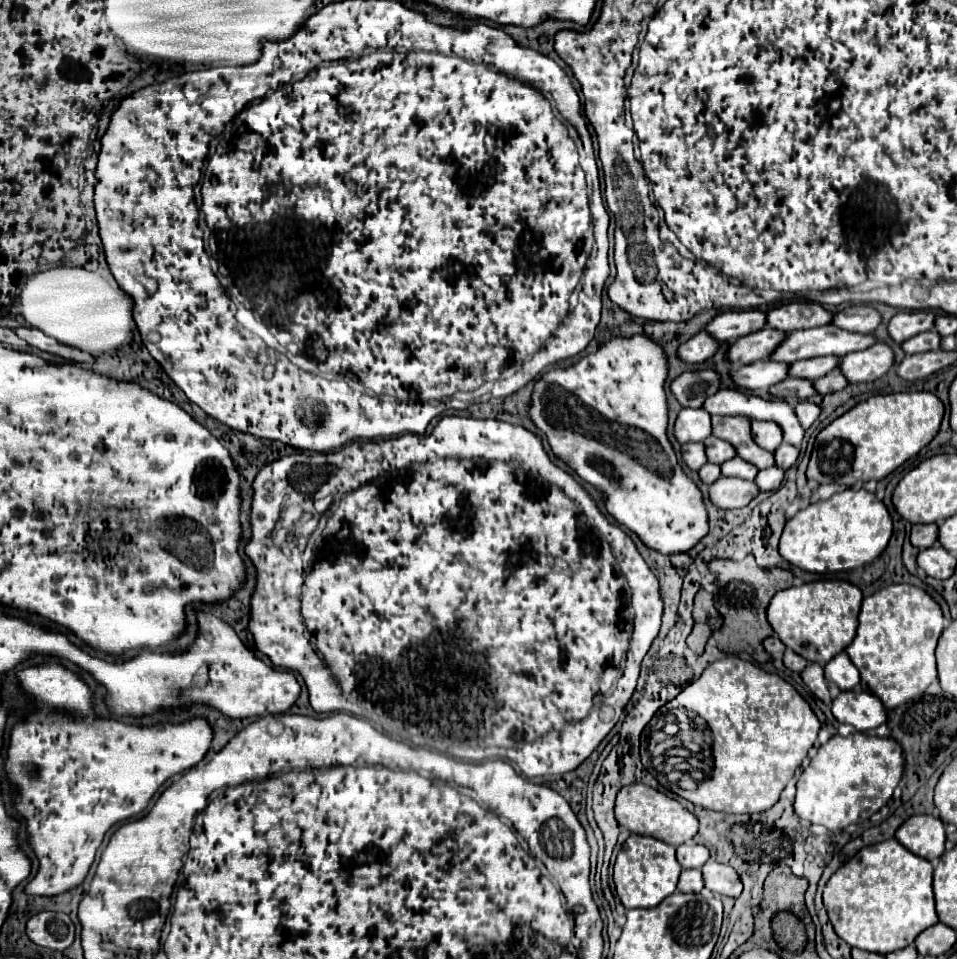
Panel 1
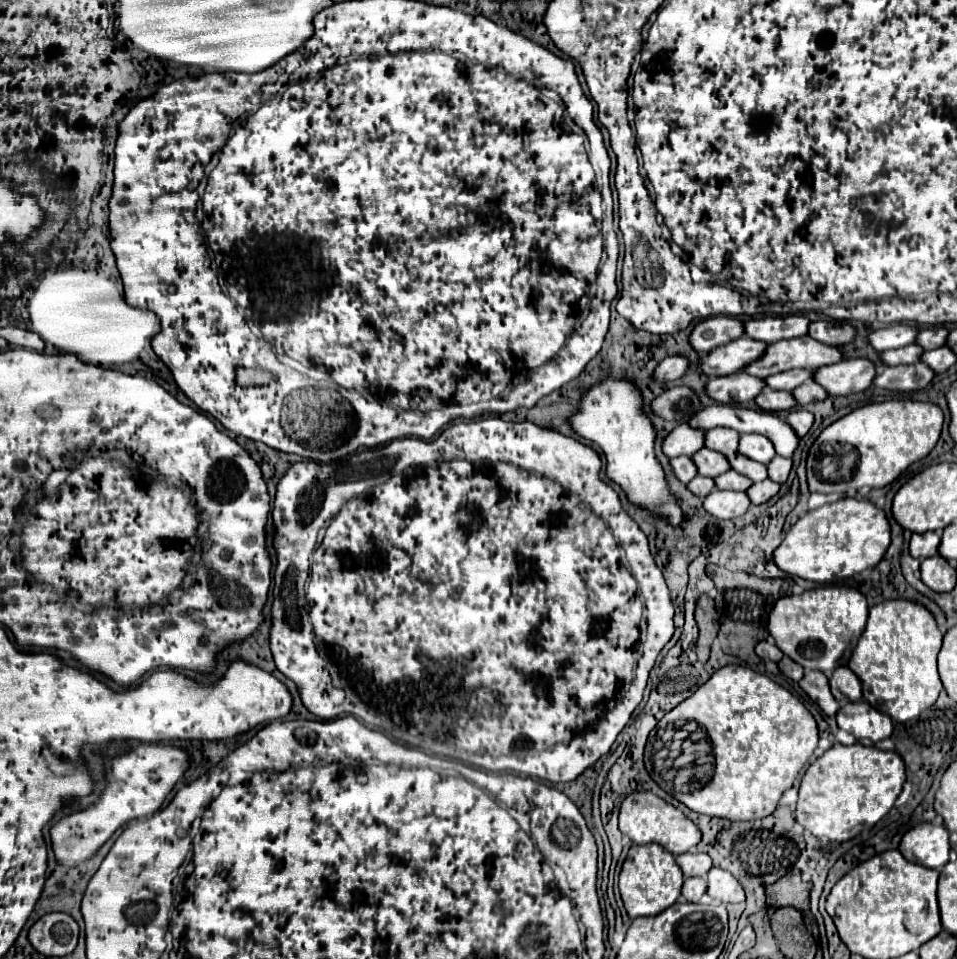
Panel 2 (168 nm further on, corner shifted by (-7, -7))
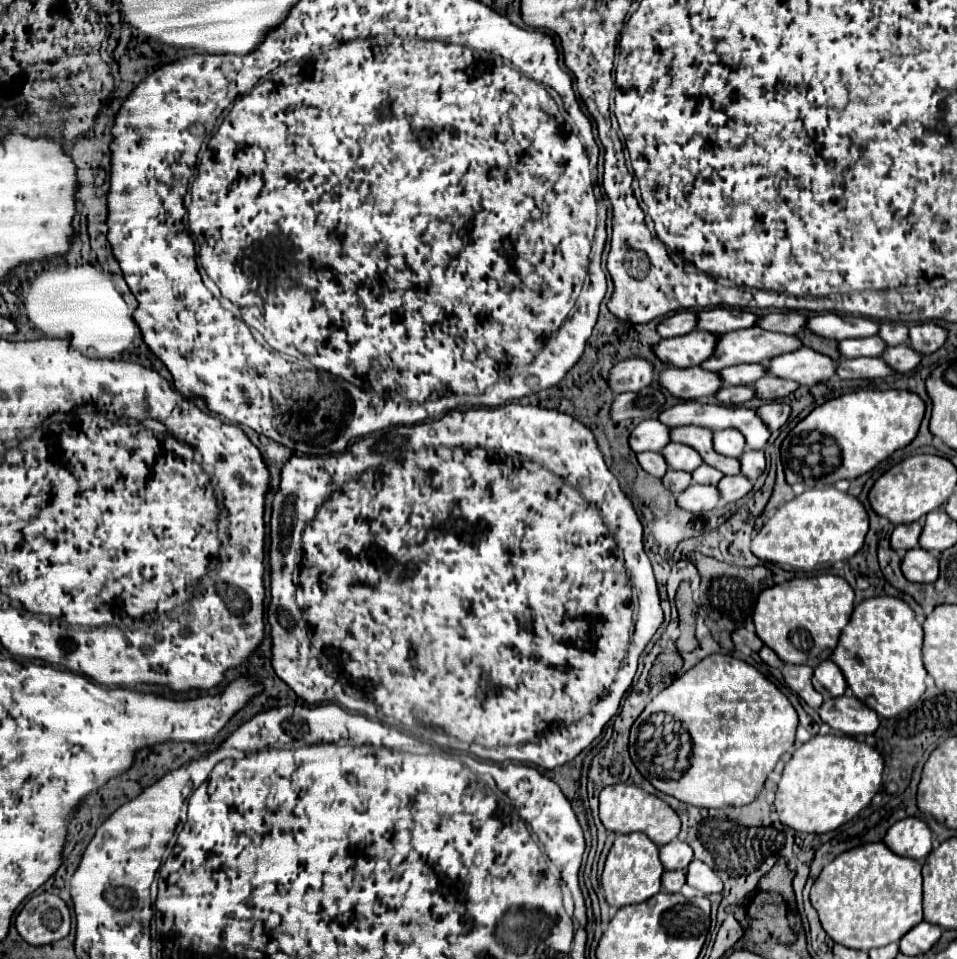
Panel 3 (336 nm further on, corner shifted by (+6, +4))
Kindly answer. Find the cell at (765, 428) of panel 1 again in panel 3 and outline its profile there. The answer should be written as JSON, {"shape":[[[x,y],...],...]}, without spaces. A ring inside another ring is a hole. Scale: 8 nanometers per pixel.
{"shape":[[[734,428],[714,432],[712,442],[714,442],[716,452],[720,452],[722,456],[730,456],[730,458],[738,458],[746,448],[744,436],[740,436],[740,432],[736,432]]]}

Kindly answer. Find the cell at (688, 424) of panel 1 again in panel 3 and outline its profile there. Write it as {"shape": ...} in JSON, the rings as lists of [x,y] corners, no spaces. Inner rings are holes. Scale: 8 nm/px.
{"shape":[[[650,418],[650,420],[642,420],[632,430],[628,442],[630,442],[630,448],[636,454],[640,454],[640,452],[660,452],[660,448],[664,448],[664,444],[670,442],[668,432],[670,432],[670,428],[660,424],[660,420]]]}

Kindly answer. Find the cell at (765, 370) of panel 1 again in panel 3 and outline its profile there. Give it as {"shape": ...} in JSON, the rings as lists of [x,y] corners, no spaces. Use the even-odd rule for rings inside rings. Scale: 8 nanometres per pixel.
{"shape":[[[700,366],[694,368],[664,368],[658,376],[662,388],[680,400],[698,400],[714,396],[722,382],[716,372],[708,372]]]}

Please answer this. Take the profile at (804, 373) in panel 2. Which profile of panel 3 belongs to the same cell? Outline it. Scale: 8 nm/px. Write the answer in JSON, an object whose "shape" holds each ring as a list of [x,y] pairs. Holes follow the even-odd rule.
{"shape":[[[740,364],[740,366],[720,370],[718,376],[724,382],[724,386],[730,386],[730,384],[746,384],[746,386],[750,386],[754,380],[764,376],[764,366],[762,364]]]}

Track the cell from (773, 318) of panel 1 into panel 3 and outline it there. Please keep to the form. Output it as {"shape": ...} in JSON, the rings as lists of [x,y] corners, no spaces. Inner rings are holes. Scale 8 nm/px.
{"shape":[[[710,308],[696,314],[696,328],[712,334],[732,332],[736,328],[752,328],[758,316],[738,308]]]}

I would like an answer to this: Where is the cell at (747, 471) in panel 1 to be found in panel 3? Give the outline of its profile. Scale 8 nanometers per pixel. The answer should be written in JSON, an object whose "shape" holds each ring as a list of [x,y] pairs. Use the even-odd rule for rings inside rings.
{"shape":[[[706,464],[698,466],[698,468],[692,472],[692,480],[694,480],[694,482],[698,482],[698,484],[712,484],[712,486],[716,486],[722,476],[724,476],[722,472],[710,470]]]}

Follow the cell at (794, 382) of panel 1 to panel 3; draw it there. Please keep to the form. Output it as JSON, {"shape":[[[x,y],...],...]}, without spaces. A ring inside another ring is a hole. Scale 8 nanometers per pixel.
{"shape":[[[722,386],[716,398],[722,404],[744,404],[754,398],[754,390],[750,386]]]}

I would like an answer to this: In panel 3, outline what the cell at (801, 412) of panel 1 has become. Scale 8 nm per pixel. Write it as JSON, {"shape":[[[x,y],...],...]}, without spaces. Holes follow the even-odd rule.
{"shape":[[[766,402],[756,408],[760,420],[768,426],[768,430],[778,430],[790,416],[790,406],[784,402]]]}

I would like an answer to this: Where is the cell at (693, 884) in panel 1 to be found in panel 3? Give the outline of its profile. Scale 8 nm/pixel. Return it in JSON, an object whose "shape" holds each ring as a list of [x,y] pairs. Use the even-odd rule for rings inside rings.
{"shape":[[[676,870],[676,872],[664,872],[662,874],[662,890],[664,892],[680,892],[680,888],[686,882],[686,872],[684,870]]]}

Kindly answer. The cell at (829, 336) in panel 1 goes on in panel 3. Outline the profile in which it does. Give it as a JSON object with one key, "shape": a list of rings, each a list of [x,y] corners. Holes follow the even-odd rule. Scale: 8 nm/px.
{"shape":[[[758,326],[742,328],[736,332],[726,332],[718,336],[712,356],[704,360],[700,366],[704,370],[718,372],[722,368],[744,364],[744,362],[766,364],[766,360],[770,360],[772,356],[792,352],[800,346],[802,342],[796,336],[768,332]]]}

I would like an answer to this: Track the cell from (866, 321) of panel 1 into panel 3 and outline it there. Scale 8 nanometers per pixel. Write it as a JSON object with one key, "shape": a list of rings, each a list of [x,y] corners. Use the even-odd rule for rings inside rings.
{"shape":[[[772,312],[758,318],[762,330],[774,330],[782,334],[800,334],[800,324],[804,324],[804,314],[798,312]]]}

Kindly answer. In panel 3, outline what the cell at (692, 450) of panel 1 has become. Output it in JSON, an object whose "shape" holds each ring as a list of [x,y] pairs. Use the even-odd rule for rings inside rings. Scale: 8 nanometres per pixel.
{"shape":[[[642,452],[636,456],[640,466],[644,468],[644,472],[648,472],[650,476],[662,478],[664,472],[668,470],[668,466],[664,464],[664,458],[660,458],[660,452]]]}

